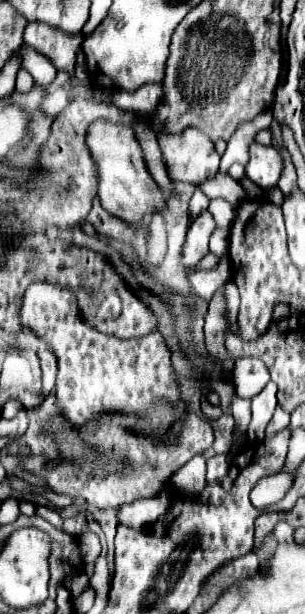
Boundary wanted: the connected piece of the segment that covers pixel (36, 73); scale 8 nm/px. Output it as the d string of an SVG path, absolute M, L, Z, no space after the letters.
M24 49L22 51L22 59L24 59L22 67L28 69L28 73L34 77L36 85L46 87L46 85L50 85L56 79L56 67L54 67L54 63L46 55L42 55L40 51L36 51L36 49Z

